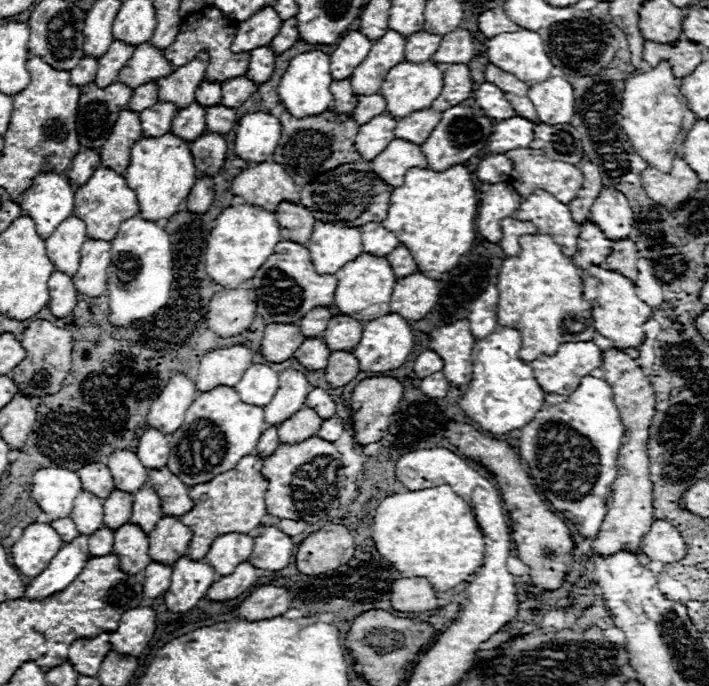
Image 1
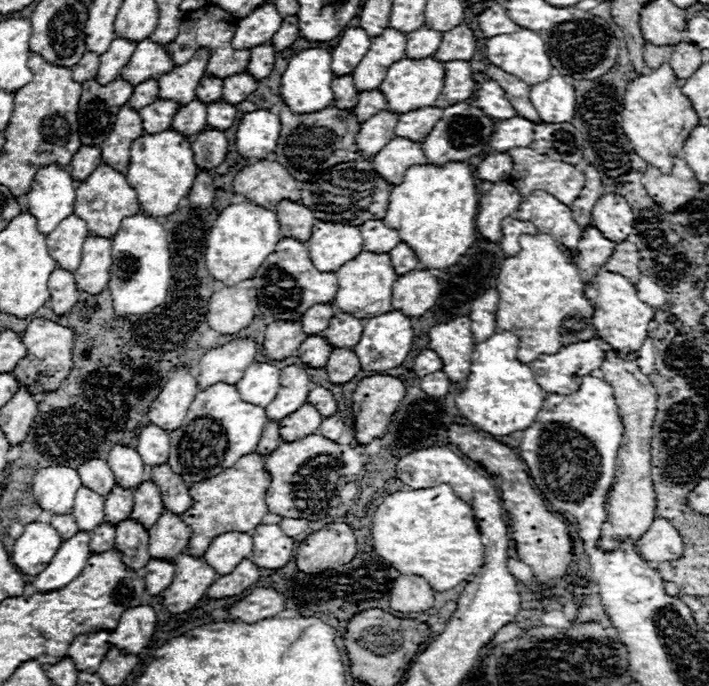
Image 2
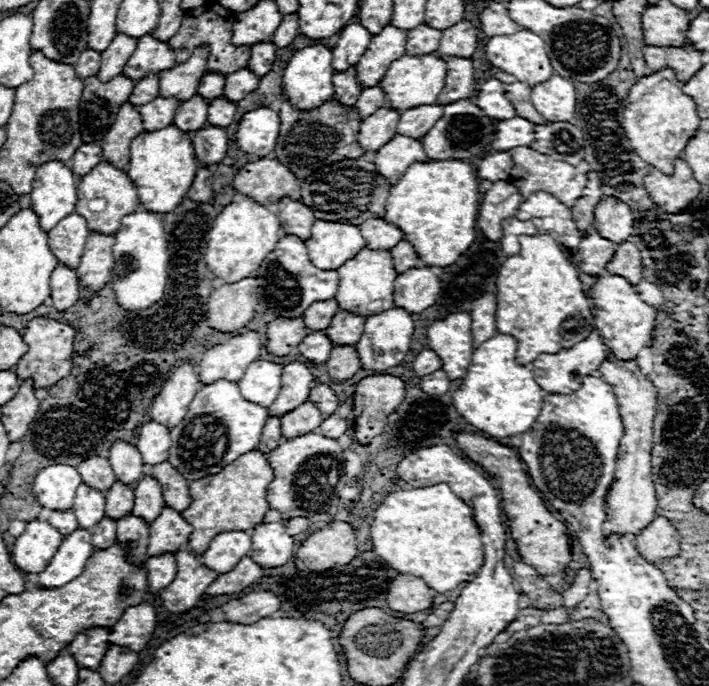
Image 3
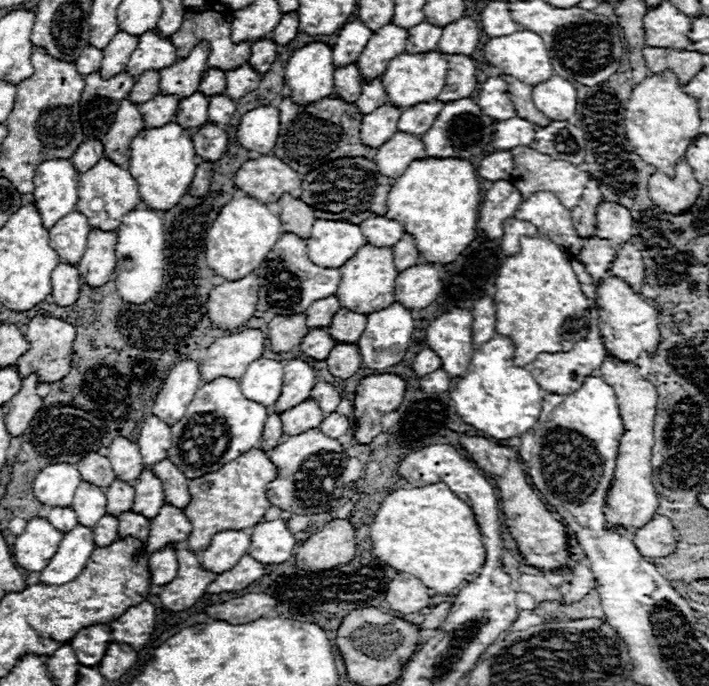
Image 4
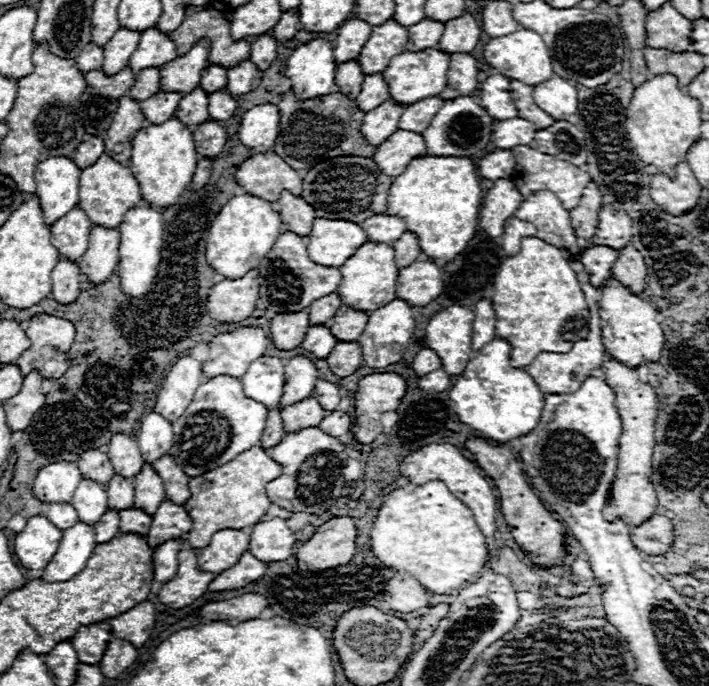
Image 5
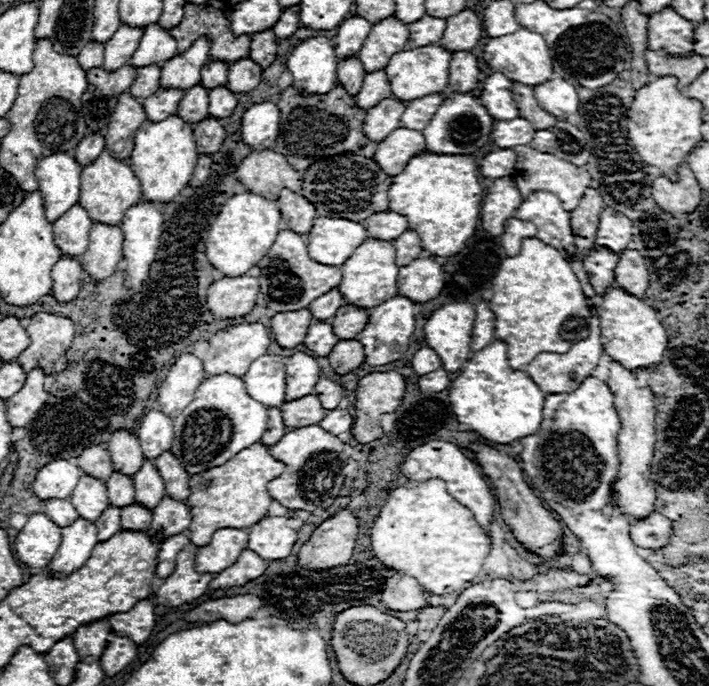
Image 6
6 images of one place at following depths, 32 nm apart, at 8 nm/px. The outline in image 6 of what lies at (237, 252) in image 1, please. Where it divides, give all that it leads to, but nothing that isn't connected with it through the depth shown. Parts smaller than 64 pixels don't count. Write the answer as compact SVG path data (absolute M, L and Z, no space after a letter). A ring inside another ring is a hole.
M242 192L224 202L206 238L206 258L224 276L242 276L256 266L268 248L272 248L280 232L280 210L272 200L264 200L252 192Z

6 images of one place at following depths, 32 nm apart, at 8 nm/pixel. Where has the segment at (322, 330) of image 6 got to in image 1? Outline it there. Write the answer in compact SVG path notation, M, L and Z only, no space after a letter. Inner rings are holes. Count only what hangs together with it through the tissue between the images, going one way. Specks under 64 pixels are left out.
M308 338L300 344L300 348L296 350L294 358L300 362L302 368L314 372L314 370L324 370L326 362L328 362L328 346L320 340L320 338Z

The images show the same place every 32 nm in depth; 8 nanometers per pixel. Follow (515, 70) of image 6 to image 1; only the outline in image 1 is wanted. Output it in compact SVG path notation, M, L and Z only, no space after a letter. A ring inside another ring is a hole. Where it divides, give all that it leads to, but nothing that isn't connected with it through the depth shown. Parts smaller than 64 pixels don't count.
M532 30L490 38L486 42L486 54L492 64L504 72L512 72L516 78L530 86L550 78L552 62L544 52L542 38Z

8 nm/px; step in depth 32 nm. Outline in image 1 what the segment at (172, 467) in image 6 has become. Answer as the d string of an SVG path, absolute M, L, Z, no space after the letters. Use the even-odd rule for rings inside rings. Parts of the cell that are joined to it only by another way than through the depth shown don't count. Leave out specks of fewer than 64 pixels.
M168 468L162 470L148 470L148 480L152 488L156 490L158 498L162 500L162 514L164 516L184 516L192 510L192 500L188 496L190 488L178 478L168 472Z

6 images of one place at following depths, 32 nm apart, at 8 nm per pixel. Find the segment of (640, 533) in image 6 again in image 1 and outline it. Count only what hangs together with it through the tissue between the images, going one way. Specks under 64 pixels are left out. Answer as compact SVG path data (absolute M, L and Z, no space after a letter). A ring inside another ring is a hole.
M654 520L654 524L652 524L648 536L644 536L640 548L648 558L664 562L664 564L678 562L686 556L686 542L684 542L682 534L678 532L678 528L674 528L666 520Z

